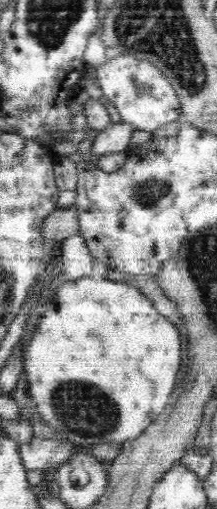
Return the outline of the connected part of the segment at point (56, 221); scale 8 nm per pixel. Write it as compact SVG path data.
M75 206L67 209L57 209L45 218L45 246L51 250L56 244L61 244L66 238L80 235L79 212Z

